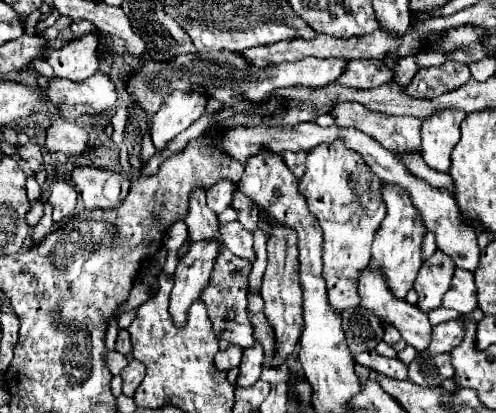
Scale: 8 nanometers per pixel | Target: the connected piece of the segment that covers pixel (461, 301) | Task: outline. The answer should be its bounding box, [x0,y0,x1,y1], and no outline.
[442,269,478,315]

